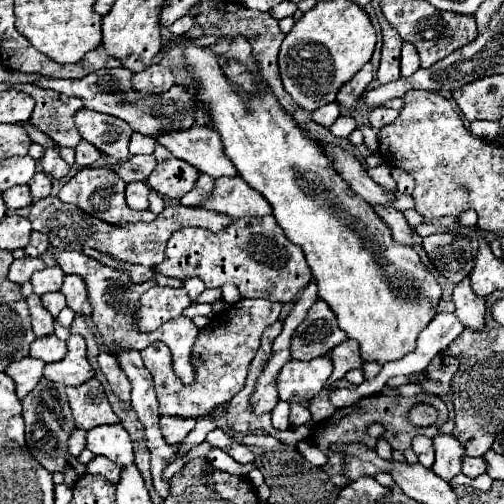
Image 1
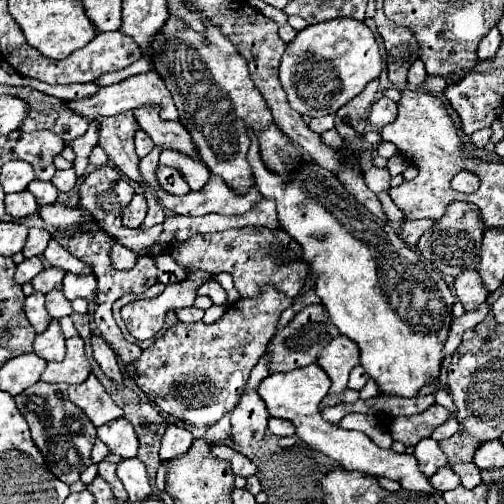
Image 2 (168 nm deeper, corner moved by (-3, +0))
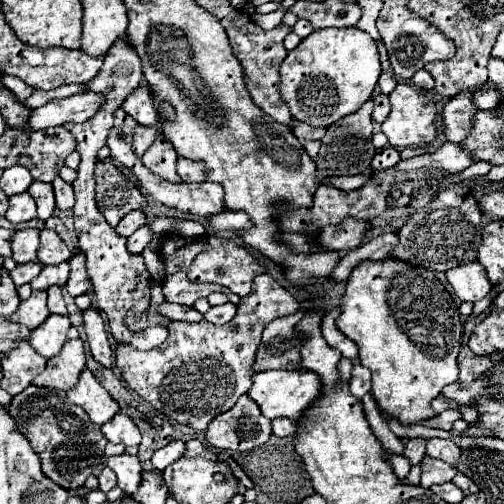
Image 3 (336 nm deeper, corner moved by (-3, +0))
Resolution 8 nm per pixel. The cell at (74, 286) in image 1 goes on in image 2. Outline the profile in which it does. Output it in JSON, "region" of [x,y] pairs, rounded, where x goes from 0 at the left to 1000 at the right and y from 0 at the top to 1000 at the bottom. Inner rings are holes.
{"region":[[[133,542],[125,554],[125,581],[137,597],[149,589],[165,589],[173,597],[188,597],[188,546],[149,546]]]}

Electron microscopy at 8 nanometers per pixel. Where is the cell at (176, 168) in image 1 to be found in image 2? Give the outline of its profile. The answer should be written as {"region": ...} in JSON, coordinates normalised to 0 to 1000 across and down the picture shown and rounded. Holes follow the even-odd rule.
{"region":[[[312,331],[312,359],[331,383],[339,387],[367,387],[375,383],[375,371],[367,367],[367,355],[355,347],[355,339],[343,339],[343,331]]]}

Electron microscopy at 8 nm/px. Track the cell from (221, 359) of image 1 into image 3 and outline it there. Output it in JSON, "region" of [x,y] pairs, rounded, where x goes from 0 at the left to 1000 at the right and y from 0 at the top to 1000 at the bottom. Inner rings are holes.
{"region":[[[522,542],[502,554],[502,577],[474,597],[470,625],[454,641],[431,649],[407,633],[395,641],[339,637],[331,649],[331,677],[300,696],[232,685],[228,724],[252,764],[312,815],[323,815],[351,839],[407,855],[419,831],[454,815],[466,796],[498,772],[506,700],[530,641],[550,629],[577,625],[593,617],[593,609],[593,597],[565,569],[558,569],[538,546]],[[407,776],[423,776],[423,784],[407,784]]]}

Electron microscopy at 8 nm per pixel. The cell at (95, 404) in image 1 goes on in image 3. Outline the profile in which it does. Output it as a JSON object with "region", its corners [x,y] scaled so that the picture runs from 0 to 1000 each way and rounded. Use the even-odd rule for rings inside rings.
{"region":[[[169,732],[157,748],[157,760],[133,776],[133,788],[141,792],[141,800],[157,804],[192,843],[212,839],[224,823],[236,819],[232,800],[220,792],[220,784],[212,784],[204,764],[177,732]]]}

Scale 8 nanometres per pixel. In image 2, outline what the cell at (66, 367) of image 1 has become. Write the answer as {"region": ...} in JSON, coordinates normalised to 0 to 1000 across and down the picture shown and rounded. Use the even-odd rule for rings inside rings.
{"region":[[[157,665],[133,673],[133,704],[125,716],[93,720],[81,752],[89,760],[133,760],[133,764],[157,764],[165,760],[181,740],[177,716],[169,708],[169,685]]]}

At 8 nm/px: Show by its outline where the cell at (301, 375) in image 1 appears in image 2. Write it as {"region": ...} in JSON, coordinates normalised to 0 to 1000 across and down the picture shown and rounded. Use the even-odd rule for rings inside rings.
{"region":[[[621,720],[621,724],[597,728],[597,732],[585,732],[585,736],[573,736],[573,740],[530,744],[514,760],[510,780],[526,796],[530,815],[534,815],[538,827],[577,835],[589,847],[589,867],[597,867],[609,883],[617,883],[617,887],[633,891],[637,899],[653,903],[657,911],[665,911],[681,931],[784,950],[784,954],[796,958],[800,970],[812,970],[812,974],[863,978],[851,950],[831,935],[823,903],[808,903],[808,899],[792,903],[780,891],[752,891],[724,859],[688,855],[688,851],[677,855],[669,843],[649,839],[633,823],[633,800],[653,780],[653,768],[657,768],[657,756],[653,756],[649,740],[629,720]]]}

